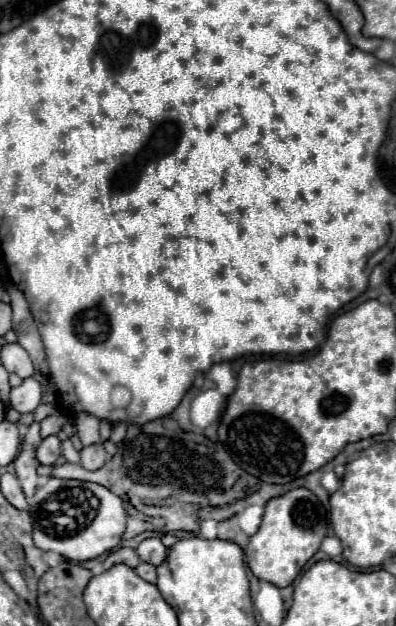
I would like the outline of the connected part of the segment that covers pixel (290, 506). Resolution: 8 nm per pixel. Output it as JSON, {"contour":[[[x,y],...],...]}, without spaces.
{"contour":[[[304,487],[292,489],[286,495],[270,499],[266,503],[262,525],[258,533],[250,537],[250,543],[246,547],[246,563],[258,579],[268,581],[276,587],[288,587],[310,561],[310,557],[320,549],[326,531],[326,509],[318,501],[318,497]]]}

